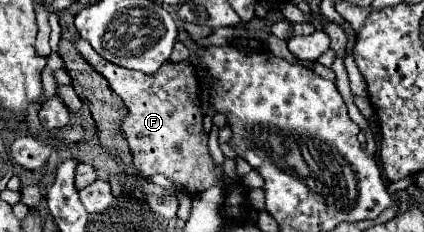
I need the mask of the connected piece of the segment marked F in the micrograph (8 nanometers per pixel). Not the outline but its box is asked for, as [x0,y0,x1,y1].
[76,39,222,193]

